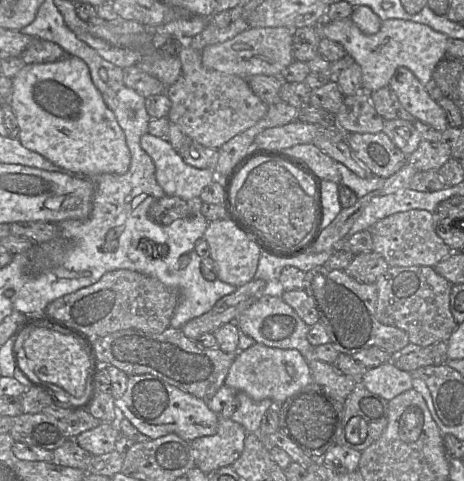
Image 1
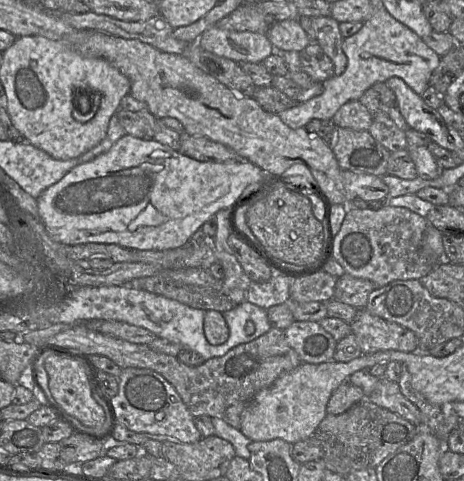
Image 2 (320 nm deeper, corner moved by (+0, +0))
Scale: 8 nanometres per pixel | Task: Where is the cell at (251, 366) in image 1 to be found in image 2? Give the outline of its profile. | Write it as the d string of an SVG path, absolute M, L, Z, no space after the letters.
M360 361L335 362L321 364L303 363L278 377L270 386L257 392L241 413L240 431L251 441L269 441L282 439L291 445L313 436L318 425L327 415L326 406L333 391L359 370L365 369Z

